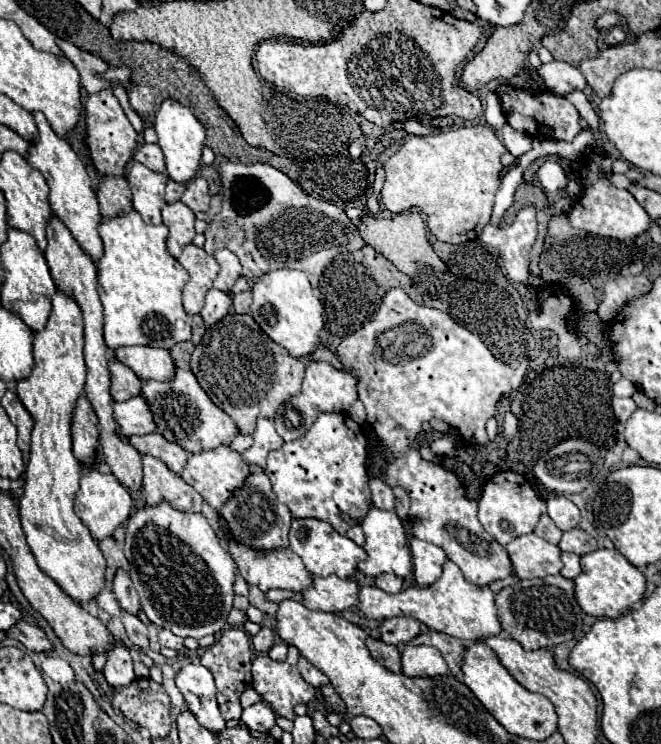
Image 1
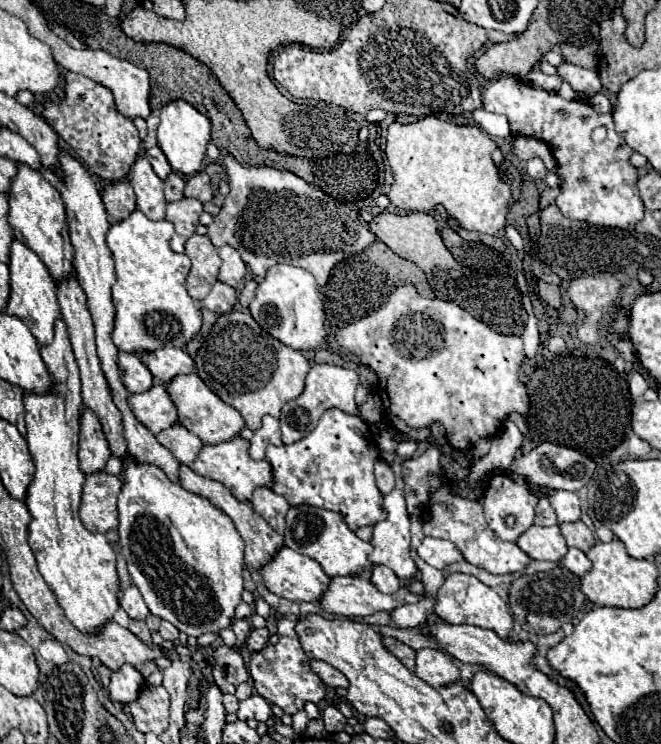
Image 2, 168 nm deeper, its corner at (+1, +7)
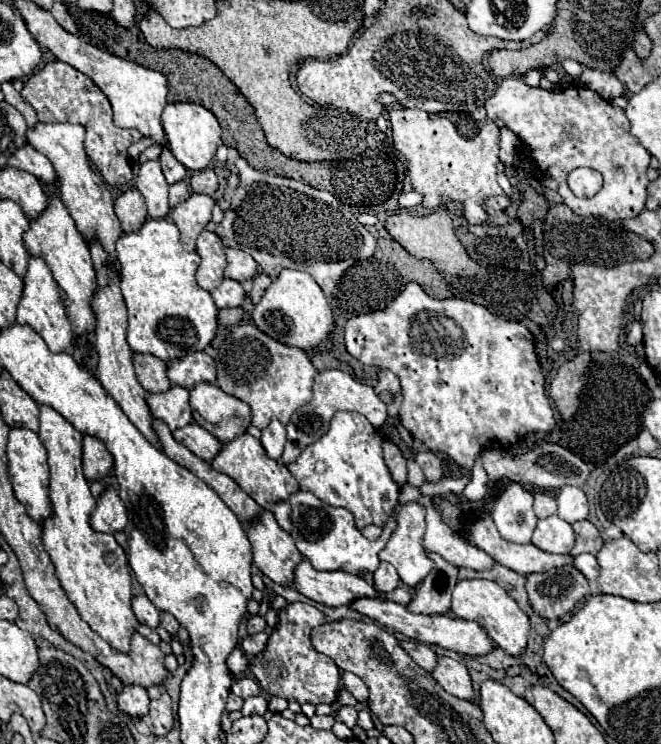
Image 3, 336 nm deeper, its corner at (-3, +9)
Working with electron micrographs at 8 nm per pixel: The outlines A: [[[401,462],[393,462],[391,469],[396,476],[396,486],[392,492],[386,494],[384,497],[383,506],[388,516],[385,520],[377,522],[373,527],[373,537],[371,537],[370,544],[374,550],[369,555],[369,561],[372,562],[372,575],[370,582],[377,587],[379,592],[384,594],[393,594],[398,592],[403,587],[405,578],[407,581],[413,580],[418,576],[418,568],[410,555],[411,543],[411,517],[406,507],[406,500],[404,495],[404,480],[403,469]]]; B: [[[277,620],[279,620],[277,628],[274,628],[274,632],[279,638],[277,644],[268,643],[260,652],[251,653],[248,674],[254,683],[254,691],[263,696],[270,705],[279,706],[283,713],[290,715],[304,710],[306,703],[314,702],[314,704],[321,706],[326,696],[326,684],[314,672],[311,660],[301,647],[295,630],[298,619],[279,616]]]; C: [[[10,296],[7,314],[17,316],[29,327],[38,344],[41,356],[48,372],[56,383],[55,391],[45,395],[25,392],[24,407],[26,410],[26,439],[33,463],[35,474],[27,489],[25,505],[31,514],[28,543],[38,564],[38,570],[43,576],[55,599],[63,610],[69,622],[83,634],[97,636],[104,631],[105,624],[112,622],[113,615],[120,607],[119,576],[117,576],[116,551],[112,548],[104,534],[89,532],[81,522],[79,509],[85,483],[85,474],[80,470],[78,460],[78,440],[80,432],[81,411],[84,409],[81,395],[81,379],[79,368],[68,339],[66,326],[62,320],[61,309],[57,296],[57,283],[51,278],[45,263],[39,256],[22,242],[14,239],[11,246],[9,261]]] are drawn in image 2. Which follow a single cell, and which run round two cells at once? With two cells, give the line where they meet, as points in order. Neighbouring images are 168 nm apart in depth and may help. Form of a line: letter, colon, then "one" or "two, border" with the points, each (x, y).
A: two, border (373, 566), (378, 563), (384, 564), (402, 580)
B: one
C: two, border (61, 319), (59, 318), (54, 323), (53, 339), (48, 344), (40, 346)

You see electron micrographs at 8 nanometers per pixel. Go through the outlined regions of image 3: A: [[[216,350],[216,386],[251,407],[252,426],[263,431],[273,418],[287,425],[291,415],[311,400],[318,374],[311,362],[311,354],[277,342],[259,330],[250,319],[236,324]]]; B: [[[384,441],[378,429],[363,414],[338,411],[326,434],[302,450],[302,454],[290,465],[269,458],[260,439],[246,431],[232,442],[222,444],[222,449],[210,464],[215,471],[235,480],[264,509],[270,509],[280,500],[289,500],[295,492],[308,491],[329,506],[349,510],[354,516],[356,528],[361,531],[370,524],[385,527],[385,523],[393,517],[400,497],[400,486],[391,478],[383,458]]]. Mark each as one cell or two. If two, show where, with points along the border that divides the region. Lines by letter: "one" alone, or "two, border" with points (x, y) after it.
A: one
B: two, border (286, 465), (285, 467), (294, 477), (300, 490)

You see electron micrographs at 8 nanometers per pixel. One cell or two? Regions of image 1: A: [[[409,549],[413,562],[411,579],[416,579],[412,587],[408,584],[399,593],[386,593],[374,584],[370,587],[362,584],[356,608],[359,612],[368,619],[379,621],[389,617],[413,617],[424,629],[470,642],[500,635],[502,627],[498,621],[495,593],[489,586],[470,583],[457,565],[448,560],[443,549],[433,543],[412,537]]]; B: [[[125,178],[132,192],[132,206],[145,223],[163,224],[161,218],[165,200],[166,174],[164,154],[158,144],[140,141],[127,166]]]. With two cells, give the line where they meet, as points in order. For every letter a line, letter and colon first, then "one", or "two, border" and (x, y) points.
A: two, border (447, 559), (442, 564), (441, 574), (435, 581), (423, 586), (413, 584)
B: two, border (133, 160), (138, 160), (154, 170), (165, 174)

